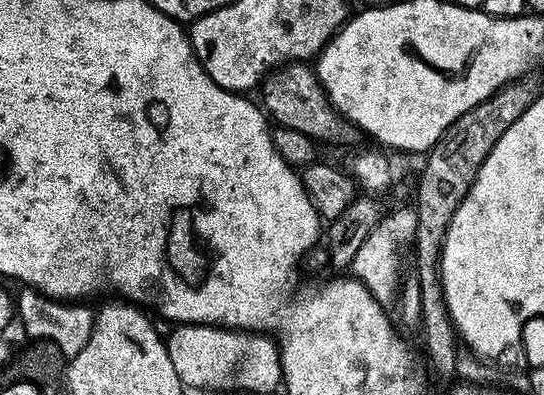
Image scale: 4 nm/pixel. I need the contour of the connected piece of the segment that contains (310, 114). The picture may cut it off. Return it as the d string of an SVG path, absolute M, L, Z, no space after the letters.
M288 63L281 71L268 73L261 89L264 89L262 108L276 126L293 127L293 131L301 131L301 135L309 135L320 142L329 141L333 145L355 145L361 138L360 129L331 106L331 99L310 64Z

